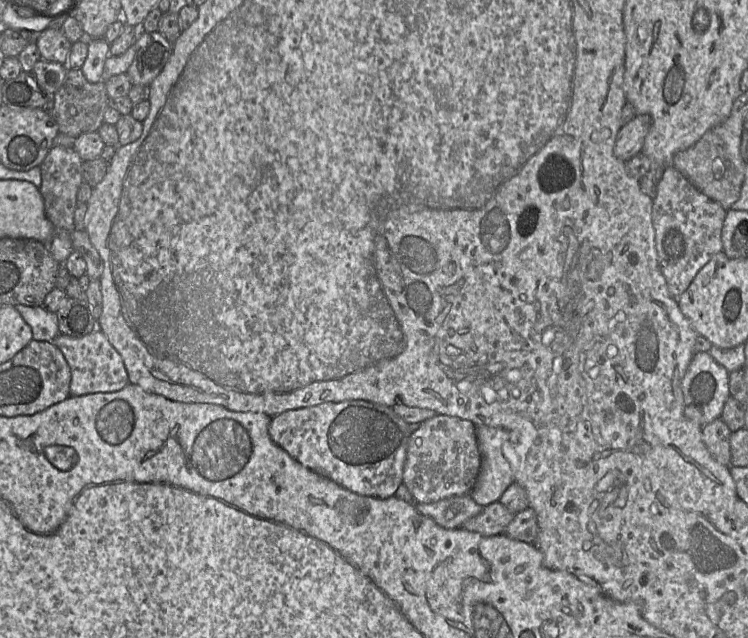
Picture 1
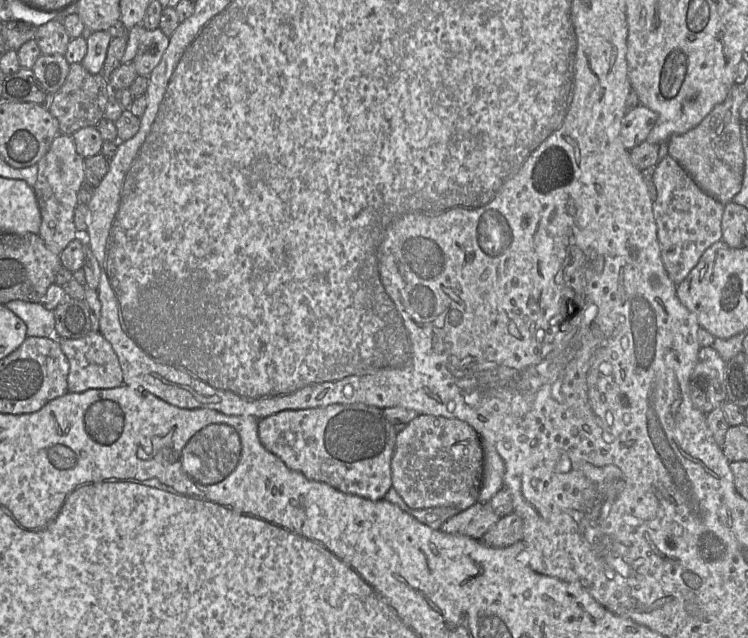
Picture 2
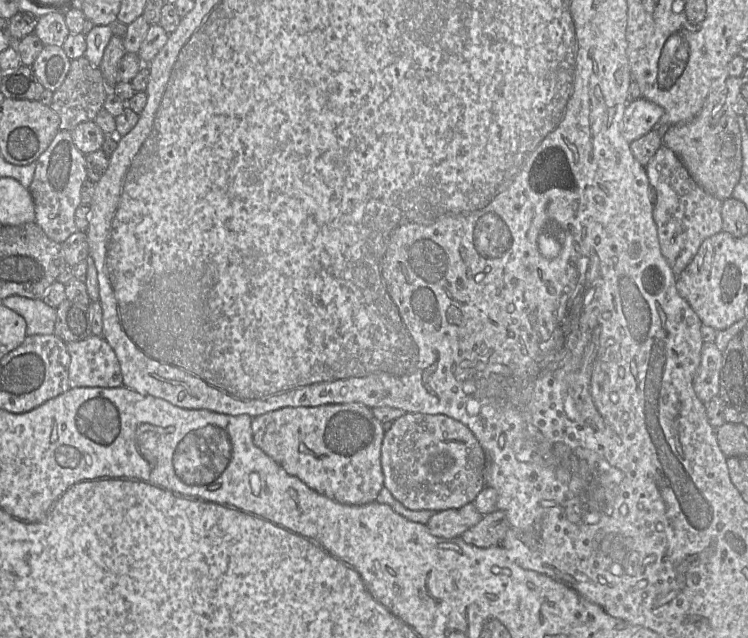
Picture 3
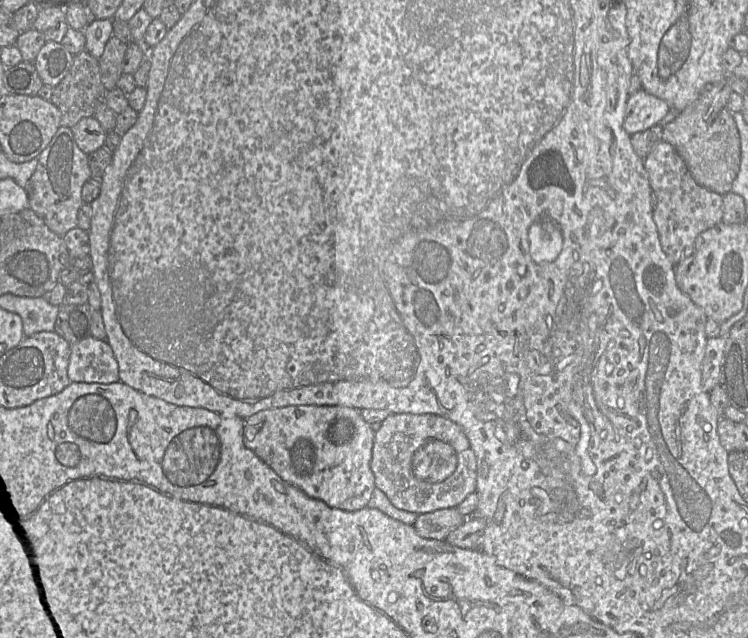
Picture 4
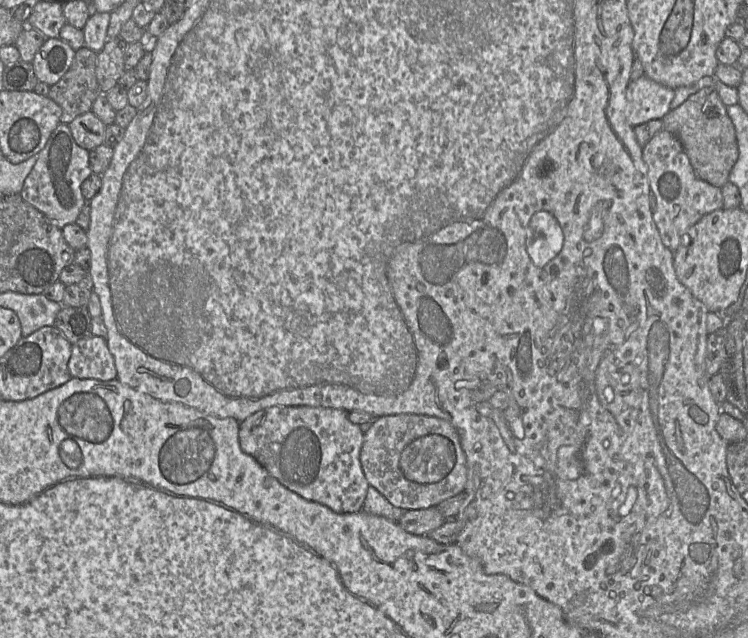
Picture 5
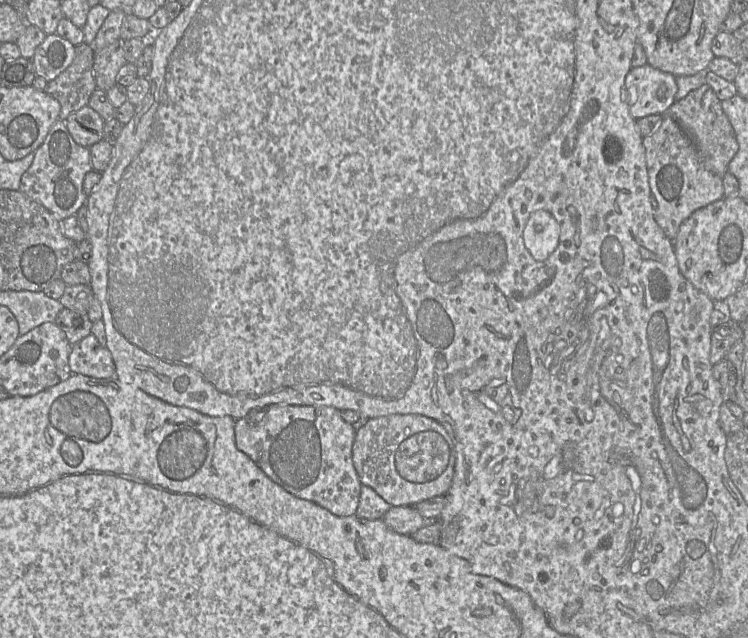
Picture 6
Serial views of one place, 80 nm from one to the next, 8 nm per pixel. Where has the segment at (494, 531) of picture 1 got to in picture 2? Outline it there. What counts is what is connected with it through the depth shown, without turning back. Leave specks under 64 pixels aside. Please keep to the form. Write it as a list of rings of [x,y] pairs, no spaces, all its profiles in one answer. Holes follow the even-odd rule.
[[[476,502],[467,509],[449,518],[439,528],[444,533],[481,539],[496,524],[501,516],[493,511],[489,502]]]

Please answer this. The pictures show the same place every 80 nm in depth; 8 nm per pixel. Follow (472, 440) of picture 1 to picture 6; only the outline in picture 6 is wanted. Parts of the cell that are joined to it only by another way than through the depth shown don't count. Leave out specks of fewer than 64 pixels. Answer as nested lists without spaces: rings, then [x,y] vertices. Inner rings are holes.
[[[393,414],[370,418],[356,431],[352,460],[362,485],[370,486],[391,506],[415,506],[448,493],[454,477],[456,452],[447,428],[438,421],[417,414]]]

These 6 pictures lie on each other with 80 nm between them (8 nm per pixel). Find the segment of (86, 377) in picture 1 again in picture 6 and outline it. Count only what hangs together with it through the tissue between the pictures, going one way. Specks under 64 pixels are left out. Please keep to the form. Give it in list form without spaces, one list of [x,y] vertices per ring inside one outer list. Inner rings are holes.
[[[92,333],[73,344],[69,355],[69,365],[72,374],[82,374],[93,378],[115,377],[112,354]]]

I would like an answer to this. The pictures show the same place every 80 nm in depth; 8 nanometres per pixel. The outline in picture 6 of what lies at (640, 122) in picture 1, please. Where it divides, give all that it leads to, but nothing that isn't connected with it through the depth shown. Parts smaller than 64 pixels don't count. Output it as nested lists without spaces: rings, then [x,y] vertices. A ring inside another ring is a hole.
[[[649,64],[631,68],[625,88],[630,114],[636,120],[652,114],[668,114],[678,90],[674,75]]]

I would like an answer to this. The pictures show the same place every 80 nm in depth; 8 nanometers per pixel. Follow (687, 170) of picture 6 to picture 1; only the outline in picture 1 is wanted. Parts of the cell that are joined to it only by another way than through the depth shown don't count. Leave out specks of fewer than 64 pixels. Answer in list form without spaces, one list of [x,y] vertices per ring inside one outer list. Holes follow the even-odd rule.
[[[673,165],[665,168],[656,185],[652,223],[659,267],[675,299],[689,287],[700,269],[723,250],[722,227],[726,213],[727,210],[695,188]]]

